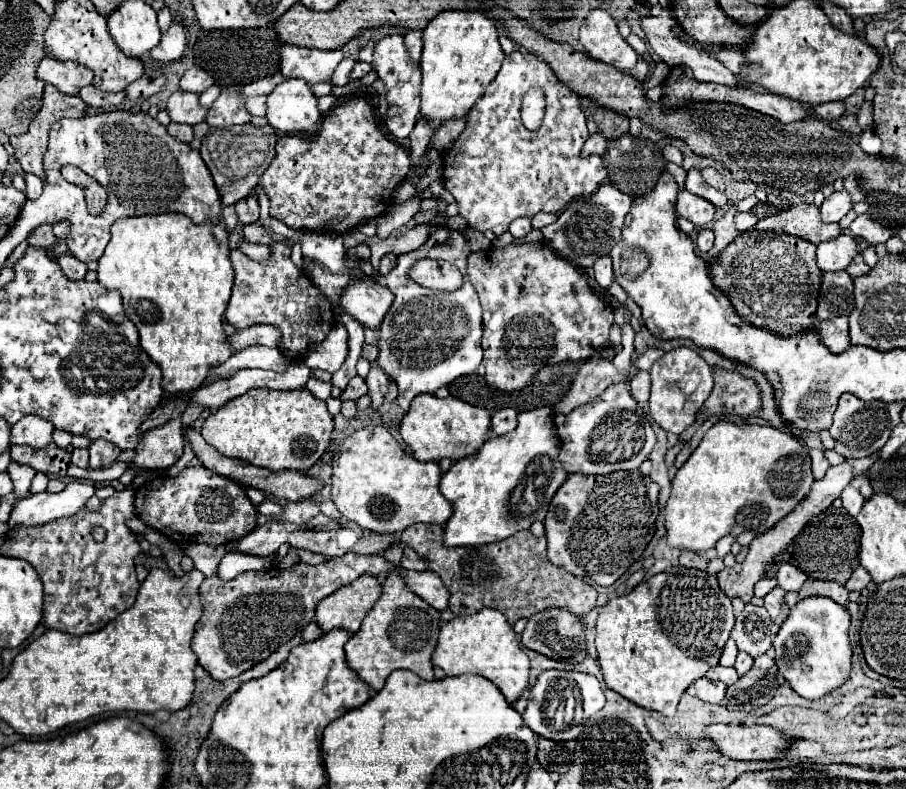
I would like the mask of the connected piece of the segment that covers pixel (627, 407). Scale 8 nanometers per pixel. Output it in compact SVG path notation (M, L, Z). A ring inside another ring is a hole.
M626 383L610 385L600 397L594 401L576 407L572 413L554 417L558 435L560 435L560 455L558 461L566 469L566 473L584 473L584 475L610 475L614 471L634 471L648 459L656 445L656 435L642 407L630 395ZM628 443L636 443L636 453L632 457L626 455Z

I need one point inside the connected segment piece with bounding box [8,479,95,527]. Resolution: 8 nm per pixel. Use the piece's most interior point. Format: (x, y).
(43, 507)

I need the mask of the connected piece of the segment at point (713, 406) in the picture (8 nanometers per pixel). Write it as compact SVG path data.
M714 365L714 389L696 419L710 415L754 415L762 407L762 393L754 379L744 377L736 369Z

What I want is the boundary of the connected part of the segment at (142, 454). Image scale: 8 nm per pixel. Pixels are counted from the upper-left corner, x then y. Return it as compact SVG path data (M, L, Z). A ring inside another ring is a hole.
M174 419L164 427L152 429L140 437L136 447L134 465L140 469L168 469L172 467L184 451L182 421Z

